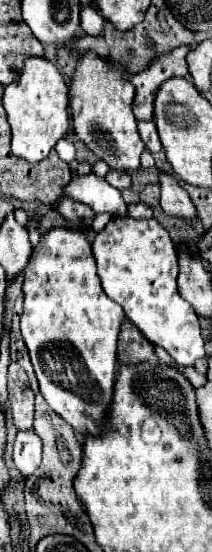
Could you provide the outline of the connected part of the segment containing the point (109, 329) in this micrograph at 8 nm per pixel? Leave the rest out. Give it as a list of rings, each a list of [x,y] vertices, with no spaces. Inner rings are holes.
[[[50,229],[34,247],[32,259],[26,265],[26,279],[22,291],[24,313],[20,329],[40,383],[40,393],[44,395],[52,411],[56,411],[82,437],[86,437],[88,433],[100,435],[108,421],[106,413],[110,411],[110,403],[114,397],[114,379],[118,371],[116,341],[120,333],[120,323],[124,321],[124,311],[102,291],[92,247],[86,235],[78,229]]]

